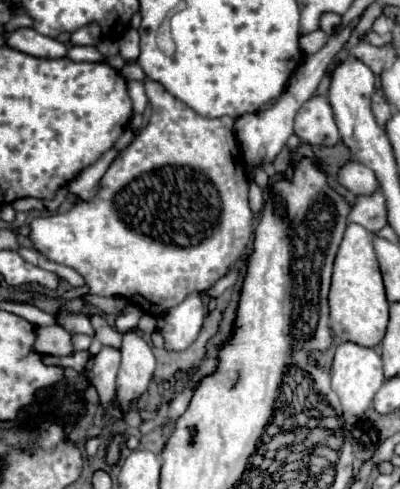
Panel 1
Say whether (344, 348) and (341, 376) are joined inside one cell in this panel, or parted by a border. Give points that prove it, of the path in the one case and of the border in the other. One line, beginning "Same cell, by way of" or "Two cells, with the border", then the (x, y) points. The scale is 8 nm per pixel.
Same cell, by way of (338, 362)

